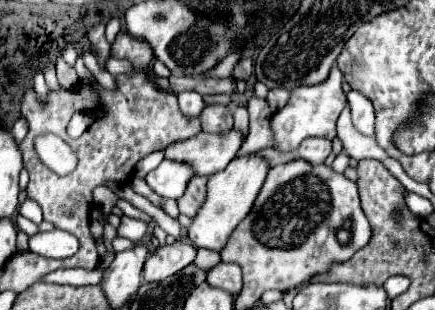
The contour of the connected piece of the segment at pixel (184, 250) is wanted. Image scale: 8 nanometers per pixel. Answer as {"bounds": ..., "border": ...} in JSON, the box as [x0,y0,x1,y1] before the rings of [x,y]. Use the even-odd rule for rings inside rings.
{"bounds":[144,240,196,282],"border":[[[186,240],[166,244],[166,246],[158,248],[158,252],[146,260],[144,280],[160,282],[160,280],[184,270],[188,264],[192,264],[194,256],[196,256],[196,248]]]}

